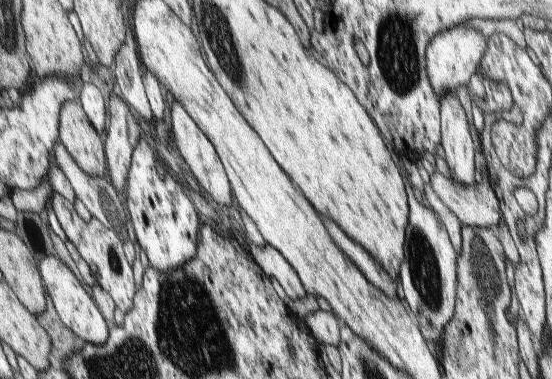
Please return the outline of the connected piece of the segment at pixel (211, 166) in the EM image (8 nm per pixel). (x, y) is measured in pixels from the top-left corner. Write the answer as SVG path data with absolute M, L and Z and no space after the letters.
M177 101L172 103L170 139L177 146L181 157L187 163L189 171L193 173L199 185L209 194L211 202L213 204L225 205L228 208L233 204L231 185L215 148L211 145L209 139L205 137L205 133L195 125L195 121L189 117L185 109Z

